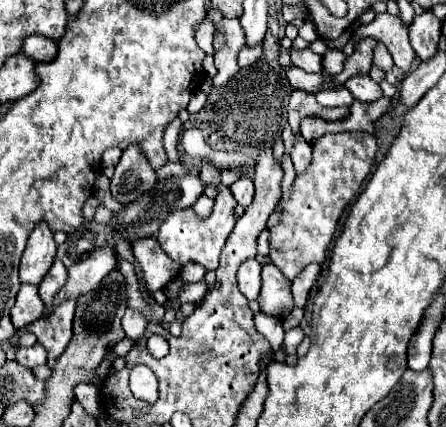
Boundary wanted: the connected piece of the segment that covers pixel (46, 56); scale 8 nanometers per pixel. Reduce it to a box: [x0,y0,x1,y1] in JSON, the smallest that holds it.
[22,35,58,63]

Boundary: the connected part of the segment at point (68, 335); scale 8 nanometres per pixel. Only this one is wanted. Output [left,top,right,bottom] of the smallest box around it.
[26,299,76,369]

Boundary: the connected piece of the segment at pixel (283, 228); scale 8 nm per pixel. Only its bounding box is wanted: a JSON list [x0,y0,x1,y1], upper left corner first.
[270,133,378,279]

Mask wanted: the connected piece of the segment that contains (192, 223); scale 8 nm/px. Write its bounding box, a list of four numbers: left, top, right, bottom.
[158,183,238,271]

